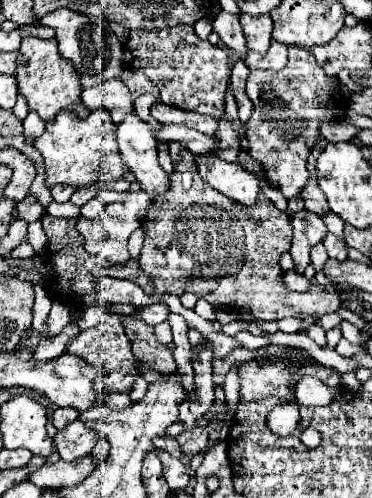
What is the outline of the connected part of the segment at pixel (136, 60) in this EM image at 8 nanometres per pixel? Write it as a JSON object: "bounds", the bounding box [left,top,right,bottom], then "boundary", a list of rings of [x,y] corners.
{"bounds":[124,24,230,117],"boundary":[[[178,24],[176,27],[168,27],[168,29],[160,29],[160,31],[132,31],[128,41],[124,43],[124,65],[126,67],[132,67],[136,71],[142,71],[160,91],[160,101],[164,105],[172,105],[172,107],[178,107],[178,109],[186,109],[186,111],[194,111],[194,113],[202,113],[202,115],[212,115],[212,117],[222,117],[224,115],[224,93],[226,93],[226,83],[230,79],[230,67],[228,67],[228,53],[226,49],[218,47],[218,45],[212,45],[208,41],[202,41],[196,33],[194,33],[194,27],[186,24]]]}

